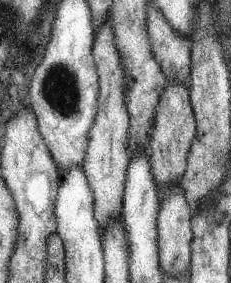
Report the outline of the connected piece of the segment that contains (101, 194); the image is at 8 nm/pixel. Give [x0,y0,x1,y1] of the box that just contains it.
[81,22,130,234]

